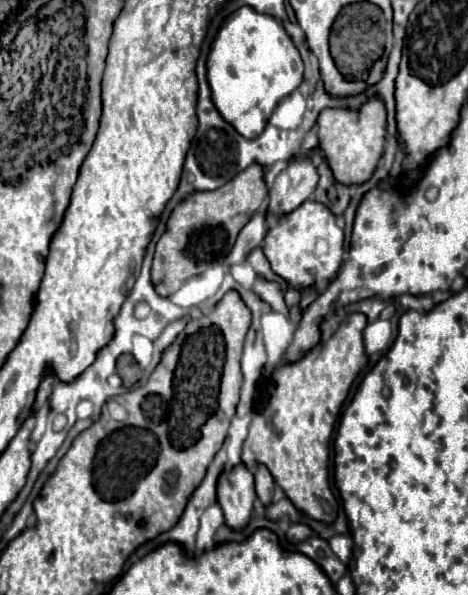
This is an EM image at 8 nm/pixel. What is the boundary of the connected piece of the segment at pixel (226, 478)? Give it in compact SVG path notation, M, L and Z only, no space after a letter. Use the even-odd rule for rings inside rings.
M239 464L231 472L223 472L219 476L217 486L217 502L223 508L225 524L241 532L247 528L255 504L255 488L253 488L253 472Z

